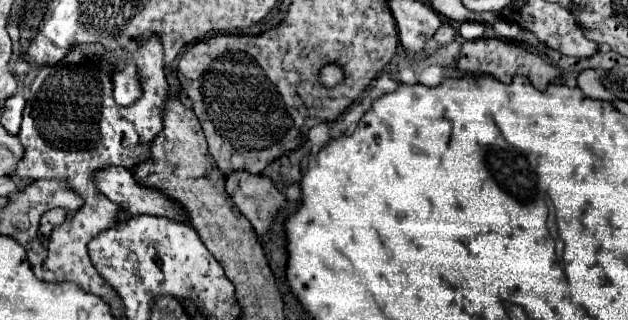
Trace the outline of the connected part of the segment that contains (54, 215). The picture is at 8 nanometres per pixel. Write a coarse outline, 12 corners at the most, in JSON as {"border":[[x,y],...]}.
{"border":[[62,208],[46,212],[38,238],[46,242],[50,230],[66,218]]}

